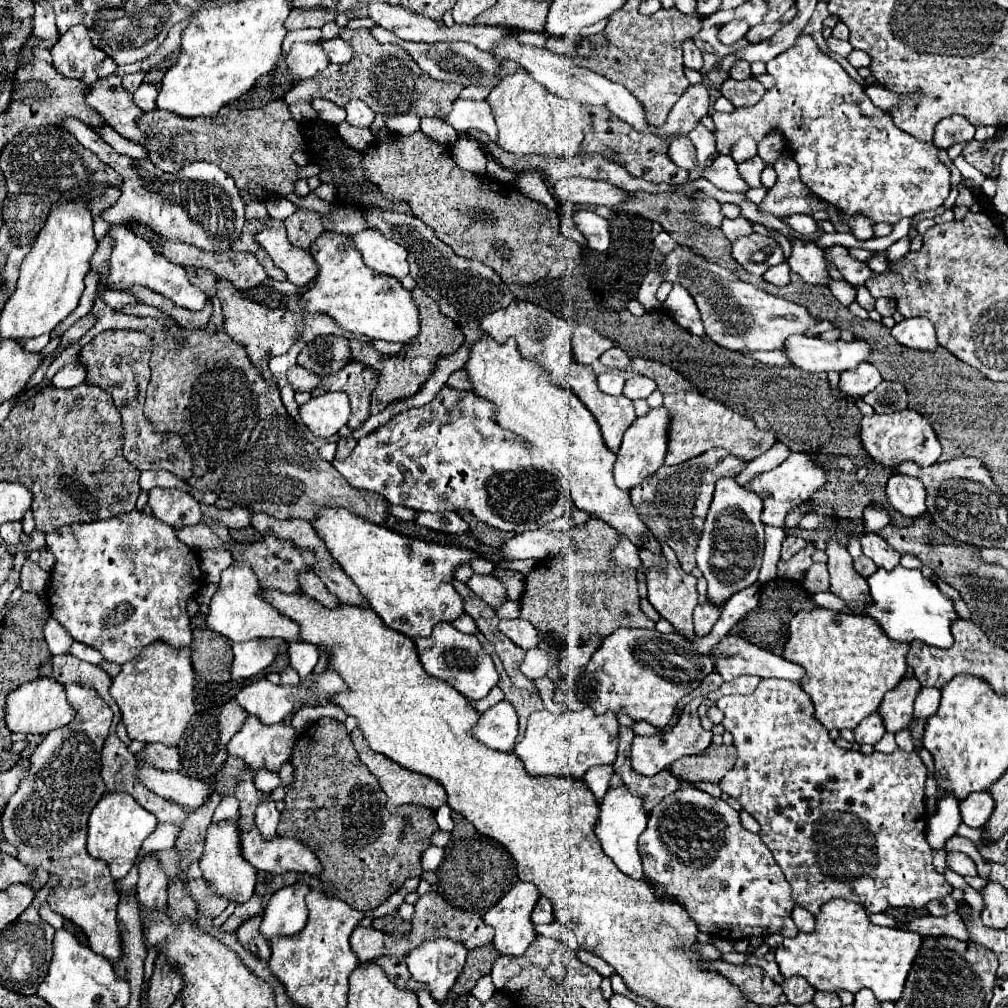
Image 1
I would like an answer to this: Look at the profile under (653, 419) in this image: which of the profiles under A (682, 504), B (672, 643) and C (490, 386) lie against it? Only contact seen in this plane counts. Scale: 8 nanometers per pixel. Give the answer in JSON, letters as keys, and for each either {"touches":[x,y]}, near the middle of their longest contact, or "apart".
{"A":{"touches":[647,478]},"B":"apart","C":{"touches":[614,477]}}

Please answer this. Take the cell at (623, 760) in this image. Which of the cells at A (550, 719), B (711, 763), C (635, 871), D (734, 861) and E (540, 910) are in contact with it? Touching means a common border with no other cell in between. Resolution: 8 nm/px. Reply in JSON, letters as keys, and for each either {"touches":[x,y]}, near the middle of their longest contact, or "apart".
{"A":{"touches":[617,746]},"B":{"touches":[675,776]},"C":{"touches":[637,795]},"D":{"touches":[665,796]},"E":"apart"}

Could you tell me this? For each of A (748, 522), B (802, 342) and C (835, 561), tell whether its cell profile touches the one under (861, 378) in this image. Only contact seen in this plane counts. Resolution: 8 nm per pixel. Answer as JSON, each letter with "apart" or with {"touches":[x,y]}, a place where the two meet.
{"A":"apart","B":{"touches":[857,366]},"C":"apart"}

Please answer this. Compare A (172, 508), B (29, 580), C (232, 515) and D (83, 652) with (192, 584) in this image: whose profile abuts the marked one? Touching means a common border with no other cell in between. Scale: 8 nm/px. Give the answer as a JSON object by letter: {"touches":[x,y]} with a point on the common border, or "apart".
{"A":{"touches":[163,522]},"B":{"touches":[50,583]},"C":"apart","D":{"touches":[91,647]}}

